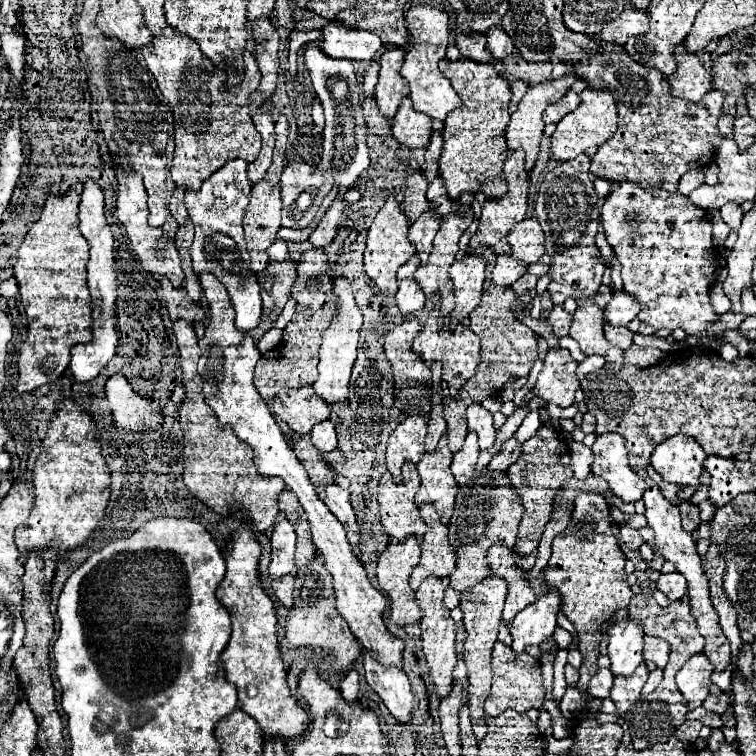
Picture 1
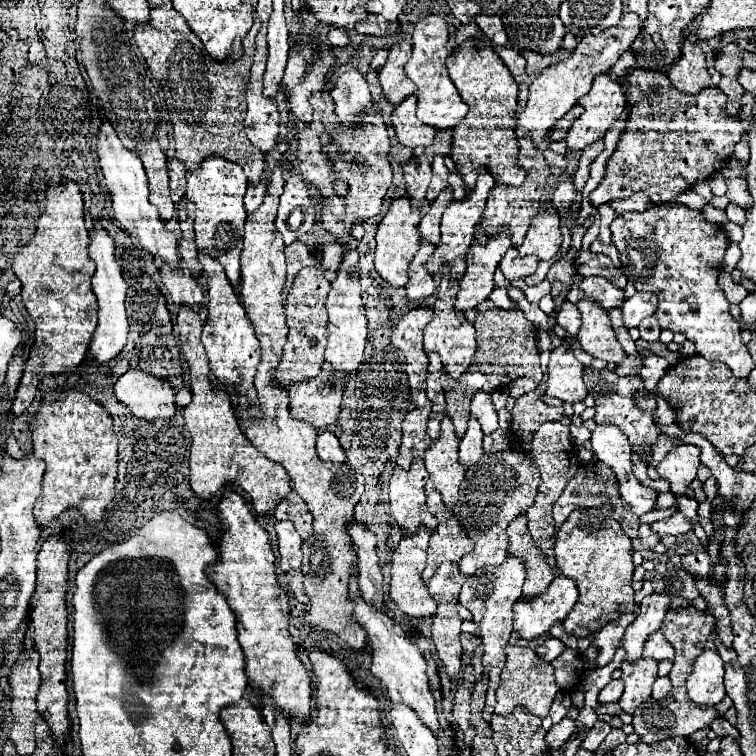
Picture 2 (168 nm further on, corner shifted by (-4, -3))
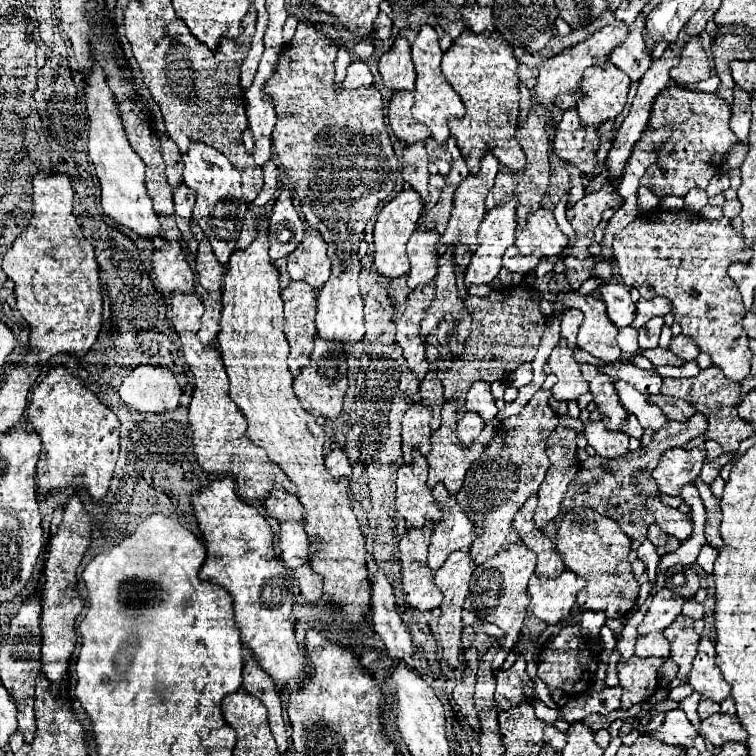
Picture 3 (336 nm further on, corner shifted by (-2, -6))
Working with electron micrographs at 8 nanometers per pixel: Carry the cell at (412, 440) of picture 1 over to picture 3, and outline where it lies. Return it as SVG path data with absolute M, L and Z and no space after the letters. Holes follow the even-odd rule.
M415 403L405 415L403 415L403 453L407 459L413 451L419 451L421 455L427 455L431 449L429 437L429 419L431 419L431 409L423 407L421 403Z

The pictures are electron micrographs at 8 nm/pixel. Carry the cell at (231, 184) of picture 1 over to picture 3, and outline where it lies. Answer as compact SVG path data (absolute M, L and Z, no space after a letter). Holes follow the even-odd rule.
M195 141L189 147L189 151L183 155L183 163L185 163L183 183L197 193L197 203L193 209L193 223L197 223L203 229L205 237L209 239L213 247L217 261L227 267L229 257L235 251L237 237L241 235L243 211L247 207L241 195L241 173L227 161L223 153L207 147L205 143L195 143Z

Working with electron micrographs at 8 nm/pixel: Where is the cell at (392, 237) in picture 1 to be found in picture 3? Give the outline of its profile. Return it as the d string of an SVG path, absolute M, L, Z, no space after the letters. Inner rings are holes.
M414 189L402 190L393 201L389 201L381 209L381 213L375 221L375 229L373 229L373 243L375 243L373 263L381 275L391 277L391 279L399 279L409 273L409 259L407 259L405 247L407 247L411 233L419 225L417 221L421 217L421 211L423 211L423 201Z

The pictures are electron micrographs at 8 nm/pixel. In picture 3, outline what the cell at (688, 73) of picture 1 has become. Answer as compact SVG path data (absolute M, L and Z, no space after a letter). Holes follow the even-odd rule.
M693 37L687 41L687 45L681 51L679 65L673 67L669 75L681 87L693 87L711 75L711 69L707 63L707 53L703 51L699 37Z

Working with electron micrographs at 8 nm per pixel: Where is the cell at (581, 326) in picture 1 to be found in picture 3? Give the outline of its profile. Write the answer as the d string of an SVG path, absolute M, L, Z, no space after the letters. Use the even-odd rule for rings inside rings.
M583 297L581 305L573 305L583 311L585 319L581 323L577 345L601 359L603 363L615 363L621 357L621 349L617 345L617 327L609 321L605 313L605 303L595 297Z

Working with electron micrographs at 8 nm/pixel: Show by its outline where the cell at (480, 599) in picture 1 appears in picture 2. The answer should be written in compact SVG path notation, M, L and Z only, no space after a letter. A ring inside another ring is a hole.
M507 558L497 568L493 568L493 566L479 568L473 576L467 578L467 582L461 588L459 602L473 614L473 622L483 638L483 648L485 648L483 666L485 666L485 674L491 680L487 692L493 692L493 688L499 684L497 678L499 678L503 662L505 662L505 646L513 632L513 604L521 596L521 586L525 582L525 576L527 576L525 564L519 558Z

